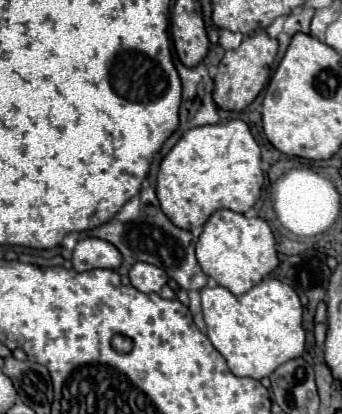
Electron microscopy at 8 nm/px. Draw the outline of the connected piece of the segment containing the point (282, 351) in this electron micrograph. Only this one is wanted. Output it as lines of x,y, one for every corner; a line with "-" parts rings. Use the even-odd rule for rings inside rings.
265,278
241,296
231,294
223,286
205,286
201,290
201,308
207,336
235,376
267,378
277,366
301,356
305,350
301,300
291,286
275,278

